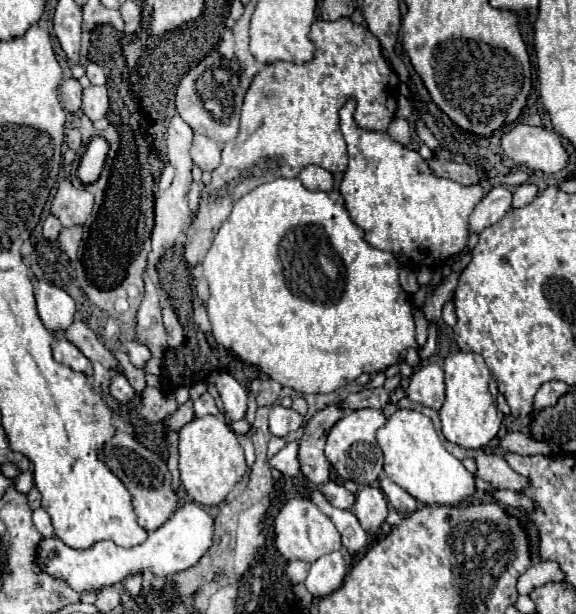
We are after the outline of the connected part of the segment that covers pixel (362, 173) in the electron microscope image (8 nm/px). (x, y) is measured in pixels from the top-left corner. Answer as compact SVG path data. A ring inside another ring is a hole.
M348 100L346 106L340 110L340 130L342 136L348 144L348 170L342 176L340 182L340 194L346 200L350 218L366 232L366 240L380 250L388 250L392 254L402 252L406 254L414 264L424 264L432 270L438 270L450 256L458 254L464 250L466 240L470 236L468 232L468 216L474 210L474 206L484 198L484 194L490 190L492 182L498 184L508 184L508 186L518 186L528 182L530 174L526 172L514 172L508 176L496 176L496 178L486 178L482 184L476 186L462 186L458 182L446 180L436 176L428 164L420 158L418 152L408 150L400 144L396 144L388 134L378 134L378 132L366 132L362 128L356 126L356 122L352 120L356 102Z

